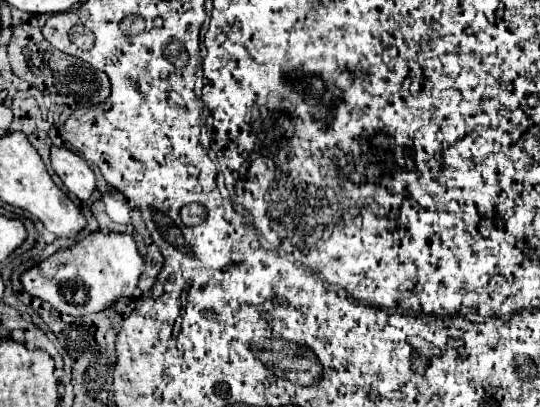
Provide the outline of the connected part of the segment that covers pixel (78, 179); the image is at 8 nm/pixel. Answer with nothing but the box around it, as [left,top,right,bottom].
[51,148,95,202]

